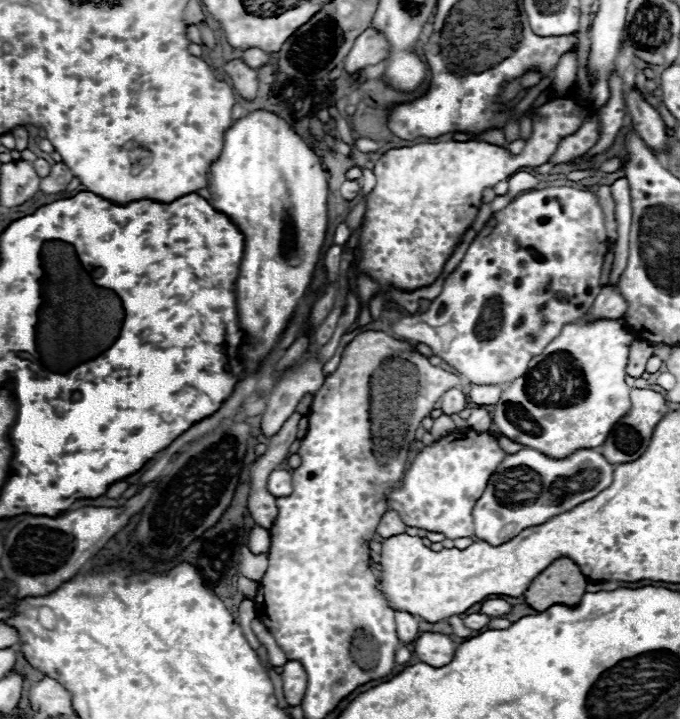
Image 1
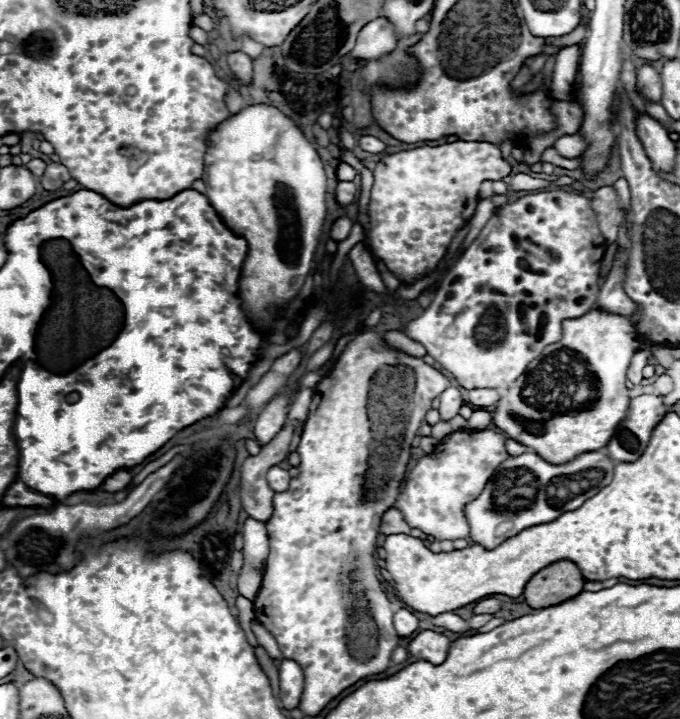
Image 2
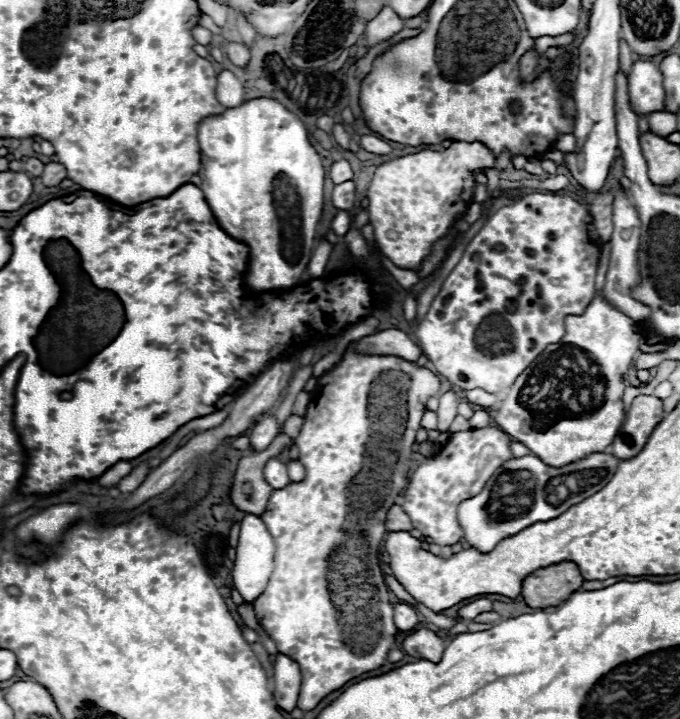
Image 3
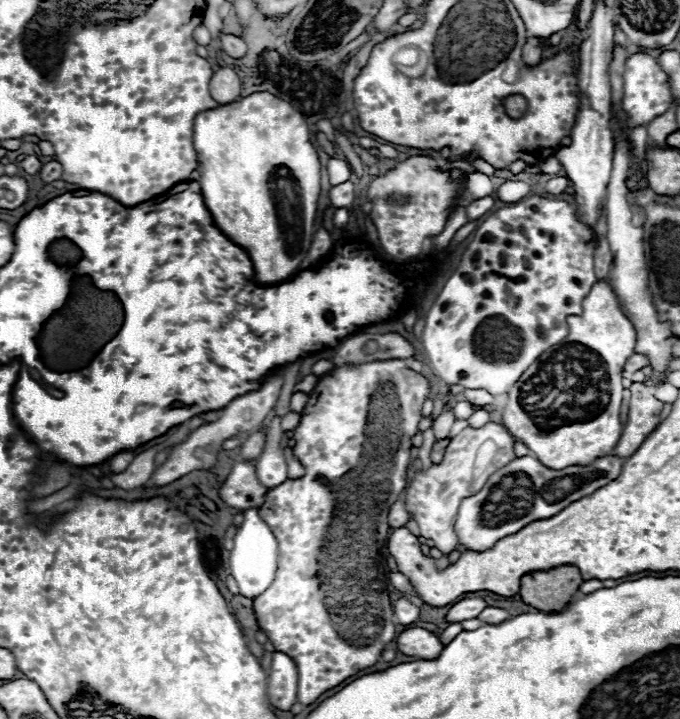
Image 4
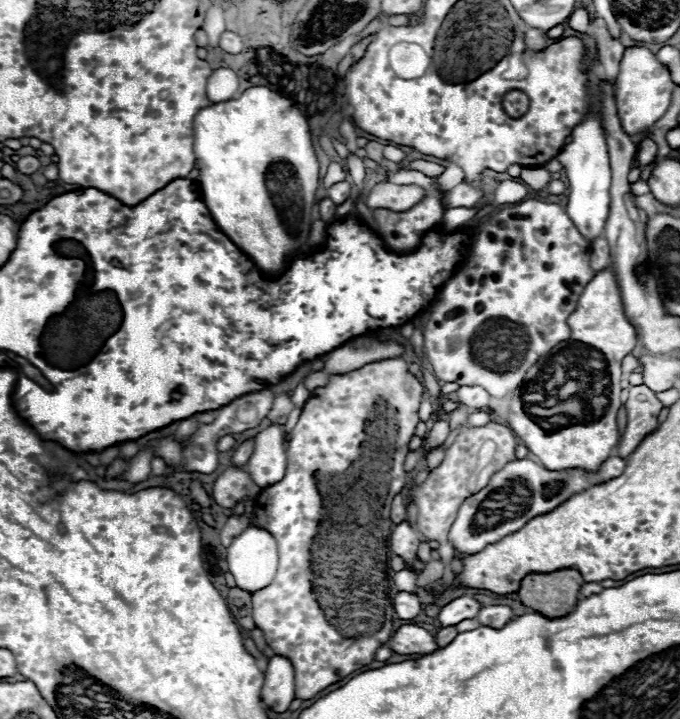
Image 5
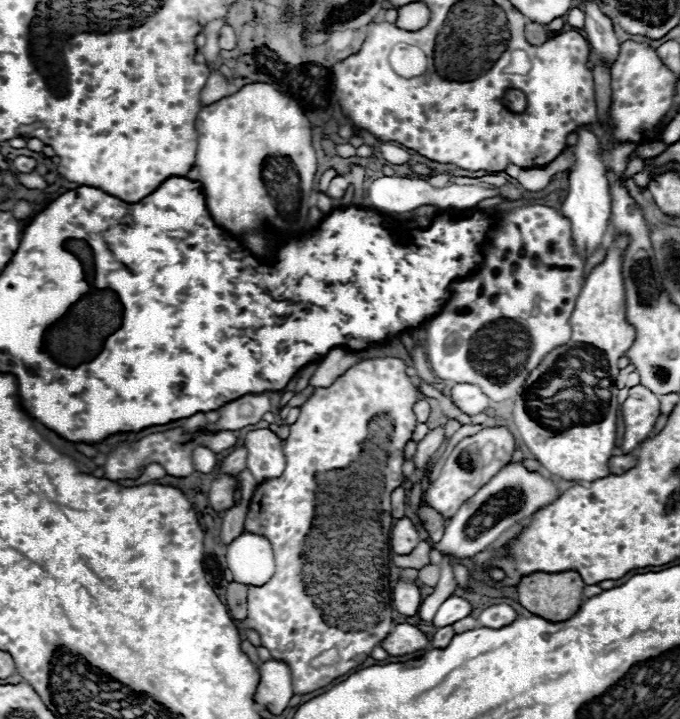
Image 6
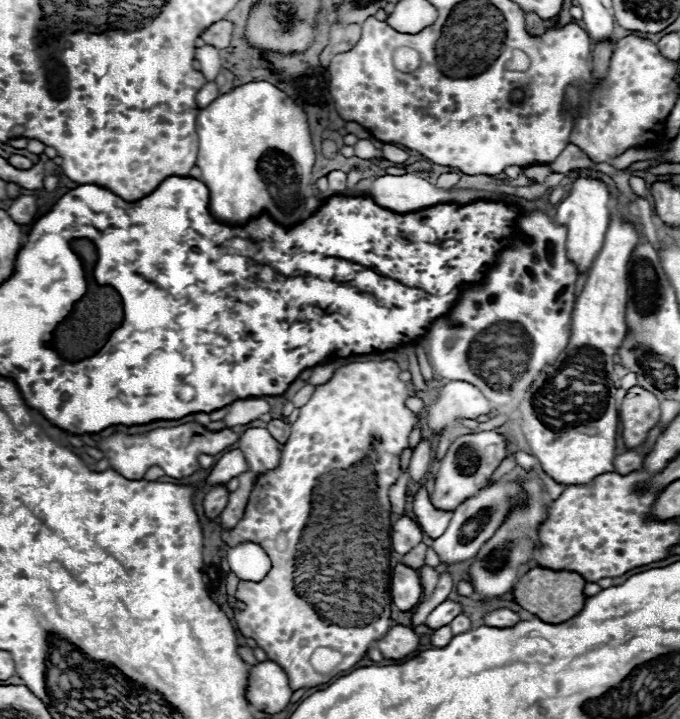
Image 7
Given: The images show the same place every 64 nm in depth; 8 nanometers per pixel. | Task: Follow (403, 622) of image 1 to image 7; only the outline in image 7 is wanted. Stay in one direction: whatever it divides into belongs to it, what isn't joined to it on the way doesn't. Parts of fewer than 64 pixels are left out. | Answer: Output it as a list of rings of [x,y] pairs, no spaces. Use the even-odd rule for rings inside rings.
[[[396,564],[392,576],[392,600],[402,612],[410,612],[422,598],[422,586],[418,572],[404,564]]]

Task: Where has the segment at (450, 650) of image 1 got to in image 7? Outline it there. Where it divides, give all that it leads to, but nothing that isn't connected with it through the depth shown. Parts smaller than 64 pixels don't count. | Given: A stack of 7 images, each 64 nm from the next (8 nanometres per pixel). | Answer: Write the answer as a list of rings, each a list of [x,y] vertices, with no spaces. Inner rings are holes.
[[[396,624],[384,638],[380,638],[376,642],[376,646],[386,658],[398,660],[398,658],[404,658],[406,654],[414,652],[420,646],[420,636],[410,626]]]

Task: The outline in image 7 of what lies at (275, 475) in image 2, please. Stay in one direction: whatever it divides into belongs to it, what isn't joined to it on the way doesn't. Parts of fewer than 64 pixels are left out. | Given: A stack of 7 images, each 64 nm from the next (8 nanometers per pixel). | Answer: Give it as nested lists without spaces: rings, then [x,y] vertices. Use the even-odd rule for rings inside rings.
[[[248,428],[240,438],[240,450],[256,476],[280,466],[280,442],[266,428]]]

